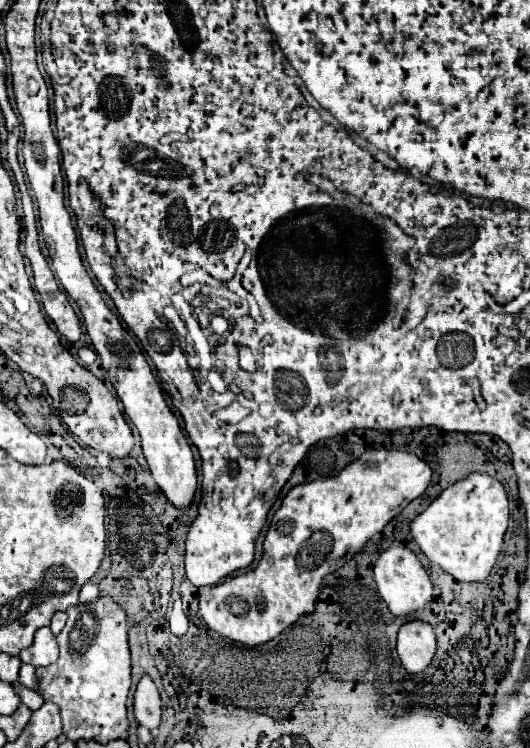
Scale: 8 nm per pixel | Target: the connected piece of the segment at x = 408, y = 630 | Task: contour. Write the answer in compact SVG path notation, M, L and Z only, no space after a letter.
M409 620L399 628L397 654L409 674L423 672L435 654L435 632L425 620Z

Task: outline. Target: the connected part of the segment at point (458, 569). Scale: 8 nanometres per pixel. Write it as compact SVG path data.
M473 472L445 488L413 524L411 534L423 554L445 572L463 582L485 580L497 560L503 534L509 522L509 502L503 484L489 476Z

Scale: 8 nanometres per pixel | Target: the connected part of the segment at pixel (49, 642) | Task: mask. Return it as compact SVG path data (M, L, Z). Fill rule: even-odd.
M39 628L33 644L24 649L19 654L19 658L21 658L21 662L33 664L33 666L53 664L59 658L59 648L57 648L55 636L51 634L51 628Z

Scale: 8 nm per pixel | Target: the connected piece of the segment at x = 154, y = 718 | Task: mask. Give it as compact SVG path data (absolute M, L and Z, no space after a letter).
M143 676L141 682L137 684L135 690L135 698L133 698L133 710L135 710L135 718L141 726L145 726L149 732L155 732L161 724L161 698L159 698L159 690L153 684L153 680L149 676Z

